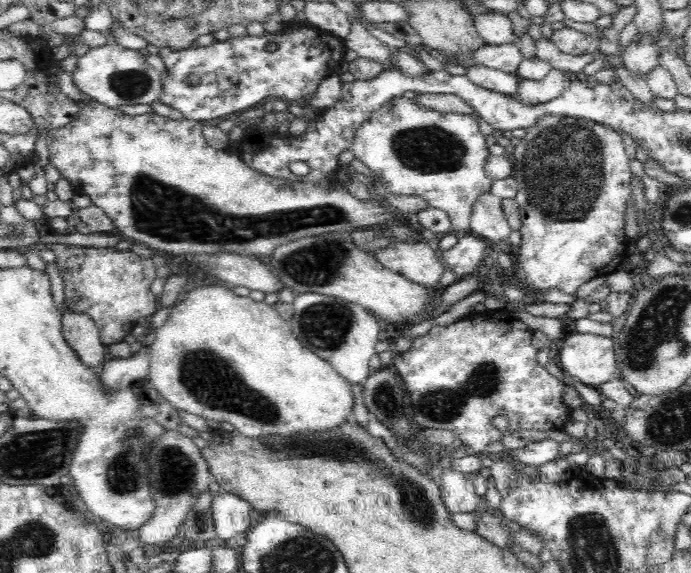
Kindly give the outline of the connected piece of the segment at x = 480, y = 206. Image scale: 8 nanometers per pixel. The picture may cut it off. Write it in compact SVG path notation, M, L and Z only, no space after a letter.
M491 190L481 192L473 202L469 214L468 232L482 237L488 243L507 242L512 232L502 210L501 198Z

